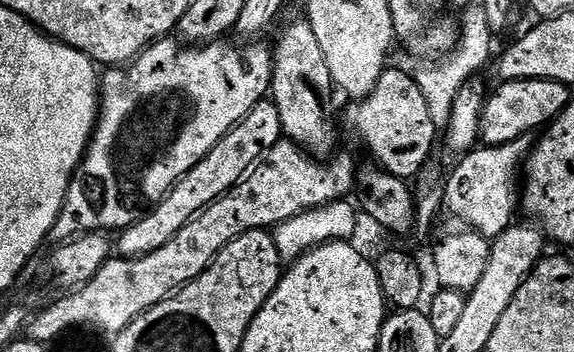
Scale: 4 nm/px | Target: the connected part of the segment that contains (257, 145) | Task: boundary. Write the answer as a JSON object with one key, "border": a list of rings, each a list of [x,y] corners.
{"border":[[[271,99],[261,101],[242,119],[232,131],[215,147],[211,147],[204,159],[195,163],[183,179],[175,183],[172,191],[162,201],[146,213],[140,221],[130,225],[128,229],[120,230],[118,241],[115,241],[115,253],[118,257],[142,257],[151,255],[151,251],[159,251],[159,247],[179,235],[186,223],[204,211],[211,203],[215,203],[224,195],[230,193],[236,185],[245,180],[247,174],[267,156],[271,147],[275,147],[283,140],[281,132],[281,120],[279,119],[279,107]]]}

